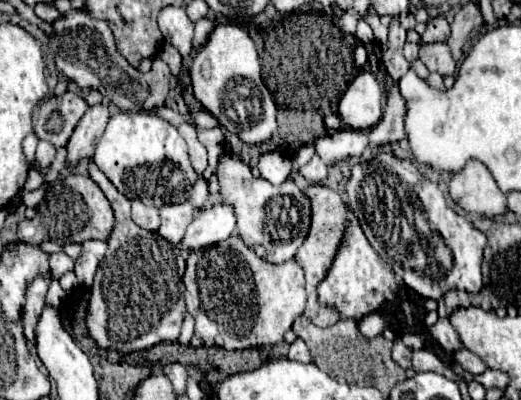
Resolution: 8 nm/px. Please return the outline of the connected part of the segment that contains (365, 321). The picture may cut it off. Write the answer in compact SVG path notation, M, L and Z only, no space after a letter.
M371 312L359 320L359 330L365 338L379 336L383 332L383 328L385 328L385 320L381 318L379 312Z

